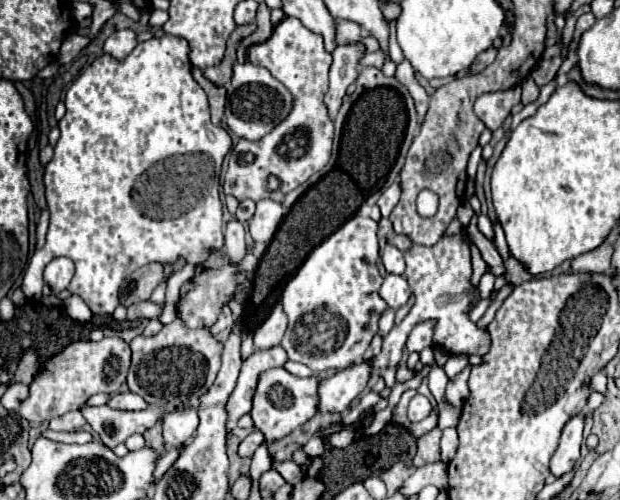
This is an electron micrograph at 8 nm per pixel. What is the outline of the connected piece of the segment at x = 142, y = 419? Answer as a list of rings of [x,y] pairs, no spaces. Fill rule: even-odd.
[[[88,404],[80,406],[80,412],[108,448],[126,442],[126,438],[132,434],[144,434],[162,416],[158,410],[152,408],[142,412],[124,412],[114,410],[110,406],[88,406]]]

